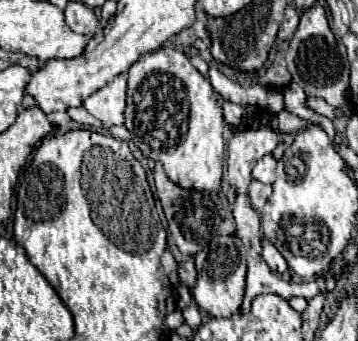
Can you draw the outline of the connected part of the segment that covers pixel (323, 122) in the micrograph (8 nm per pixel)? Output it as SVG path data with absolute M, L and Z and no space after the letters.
M291 83L291 89L285 93L285 109L291 111L293 115L301 117L301 119L307 119L307 121L311 121L311 123L321 125L321 127L325 129L325 133L333 139L333 135L335 135L335 125L333 125L333 121L327 119L327 117L323 117L323 115L319 115L319 113L315 113L315 111L311 111L311 109L305 105L305 91L303 91L299 85L293 85L293 83Z

